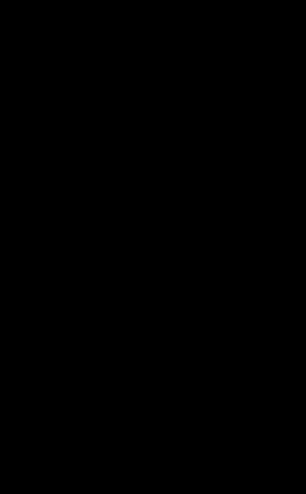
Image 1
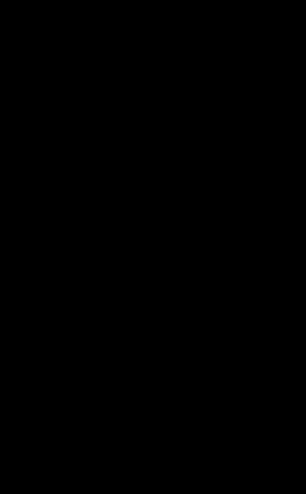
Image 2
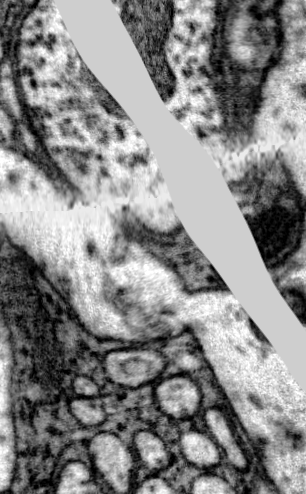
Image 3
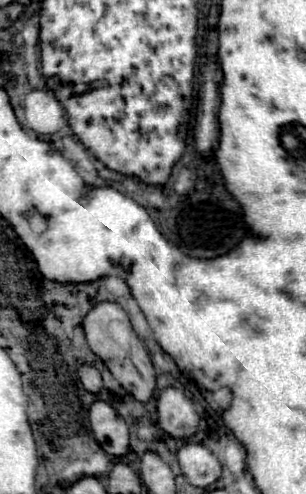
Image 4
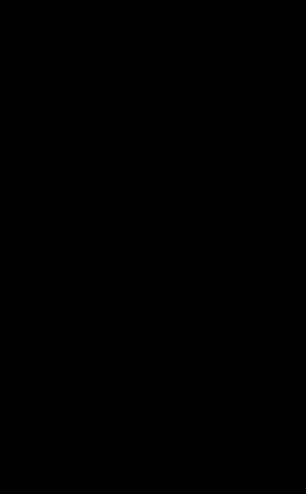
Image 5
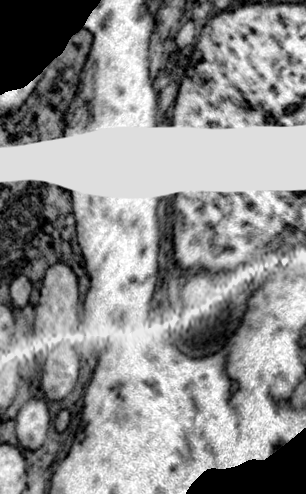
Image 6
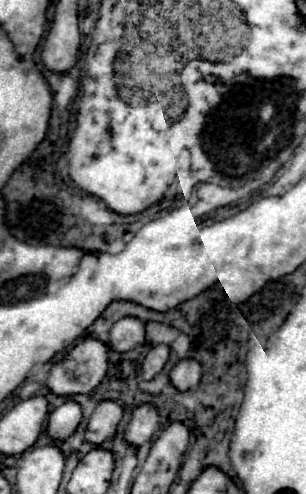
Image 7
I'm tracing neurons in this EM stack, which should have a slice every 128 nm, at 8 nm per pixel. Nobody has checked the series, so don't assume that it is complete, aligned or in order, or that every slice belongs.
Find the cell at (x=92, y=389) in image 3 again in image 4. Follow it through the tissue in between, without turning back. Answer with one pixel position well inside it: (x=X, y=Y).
(x=90, y=377)

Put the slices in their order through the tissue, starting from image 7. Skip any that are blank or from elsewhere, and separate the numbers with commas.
7, 3, 6, 4

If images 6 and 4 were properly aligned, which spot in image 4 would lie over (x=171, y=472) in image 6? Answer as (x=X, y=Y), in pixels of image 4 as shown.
(x=302, y=360)

